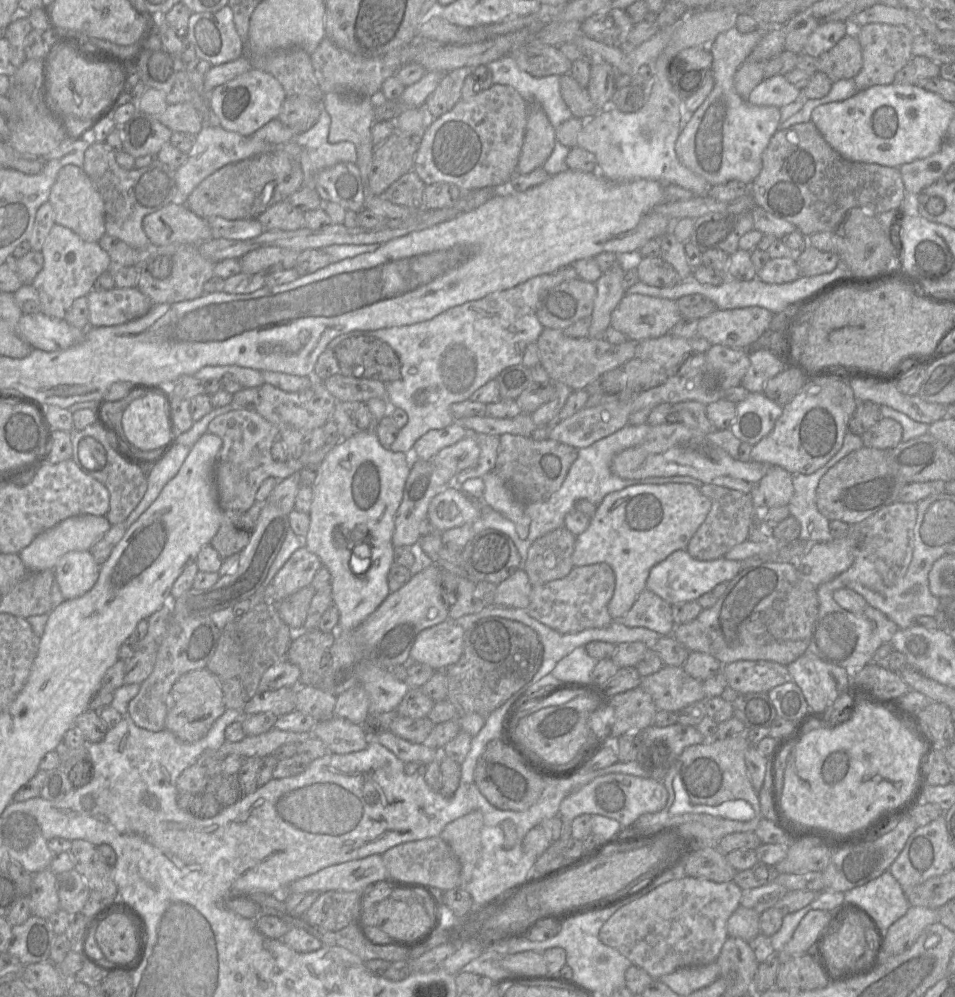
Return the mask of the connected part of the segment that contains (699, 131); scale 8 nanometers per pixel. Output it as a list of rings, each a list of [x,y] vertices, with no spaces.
[[[759,26],[750,33],[741,33],[736,27],[720,33],[709,45],[712,55],[711,72],[714,86],[706,100],[692,113],[685,114],[685,124],[675,143],[679,161],[694,173],[702,176],[711,186],[731,180],[739,180],[750,185],[762,168],[762,154],[780,124],[780,109],[775,106],[757,106],[742,99],[735,91],[734,75],[752,50],[771,28],[783,26]]]

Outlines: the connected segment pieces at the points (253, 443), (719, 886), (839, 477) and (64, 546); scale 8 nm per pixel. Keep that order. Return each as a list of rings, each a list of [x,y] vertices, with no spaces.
[[[236,409],[215,417],[207,431],[221,438],[219,451],[213,472],[217,499],[222,511],[255,511],[256,493],[262,482],[268,477],[283,480],[299,473],[309,465],[319,465],[327,454],[337,445],[326,443],[312,452],[303,452],[297,459],[277,462],[272,458],[271,447],[279,438],[279,429],[256,411]]]
[[[690,876],[671,880],[620,907],[601,927],[599,939],[644,969],[654,980],[682,967],[706,965],[716,961],[728,937],[727,920],[740,906],[743,892],[733,881],[716,883]]]
[[[863,446],[845,456],[821,478],[816,490],[817,508],[830,521],[839,520],[854,526],[896,502],[905,485],[889,465],[887,450]]]
[[[84,514],[69,517],[39,534],[18,555],[31,571],[53,570],[60,557],[70,551],[87,551],[111,528],[106,516]]]

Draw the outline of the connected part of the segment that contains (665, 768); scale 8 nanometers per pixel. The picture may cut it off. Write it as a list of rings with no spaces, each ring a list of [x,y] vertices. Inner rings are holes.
[[[679,723],[667,727],[650,725],[639,731],[639,739],[640,747],[635,761],[650,774],[650,778],[661,782],[686,747],[701,744],[705,741],[705,737],[695,726]]]

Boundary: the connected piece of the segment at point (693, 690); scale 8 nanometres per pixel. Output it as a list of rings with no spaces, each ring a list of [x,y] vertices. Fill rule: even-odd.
[[[664,665],[658,672],[642,677],[640,687],[650,694],[658,710],[678,712],[694,702],[706,699],[702,682],[691,677],[683,667]]]

